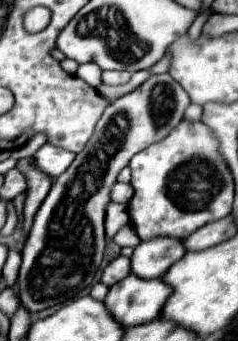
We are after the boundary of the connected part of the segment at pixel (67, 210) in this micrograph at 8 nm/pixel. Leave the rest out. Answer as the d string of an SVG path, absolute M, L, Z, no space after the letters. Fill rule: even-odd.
M161 73L151 75L141 87L115 99L103 111L85 149L77 153L71 167L55 179L21 251L23 263L17 283L21 303L31 313L75 299L81 291L91 287L105 251L105 209L111 201L109 191L119 171L127 167L135 153L165 139L171 129L179 125L189 103L185 89L169 73Z

